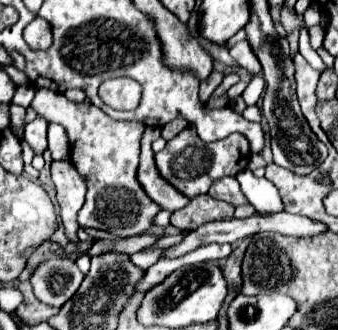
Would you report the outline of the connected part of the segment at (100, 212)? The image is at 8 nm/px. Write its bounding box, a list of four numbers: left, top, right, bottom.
[31,90,161,238]

